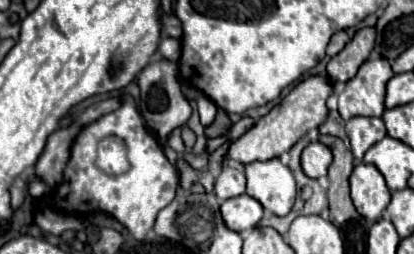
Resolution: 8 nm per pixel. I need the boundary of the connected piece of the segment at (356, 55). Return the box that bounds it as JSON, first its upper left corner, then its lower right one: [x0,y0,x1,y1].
[327,27,377,83]

